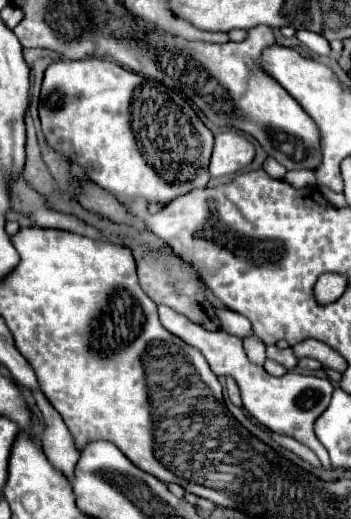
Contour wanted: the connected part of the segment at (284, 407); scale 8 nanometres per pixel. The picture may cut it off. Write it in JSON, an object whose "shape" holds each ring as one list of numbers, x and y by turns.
{"shape":[[163,324,171,334,179,336,181,340,185,340,187,344,199,348,203,352,203,356,207,358,211,370,217,376,233,376,239,390,241,390,241,398,243,398,243,406,249,410,249,414,261,422,263,426,279,432,279,434,287,434,293,436,295,440,299,440,301,444,309,446,321,460,323,468,331,468,329,462,329,454,323,448,323,444,317,440,315,432,313,432,313,424,315,420,325,412,325,408,329,406,331,394,333,394,333,386,327,378,317,378,317,376,303,376,303,374,295,374,295,372,287,372,285,376,271,376,265,372,265,368,255,366,249,362,249,358,245,356,243,350,243,340,239,336,231,336,223,330,215,330,209,332,199,324]]}

